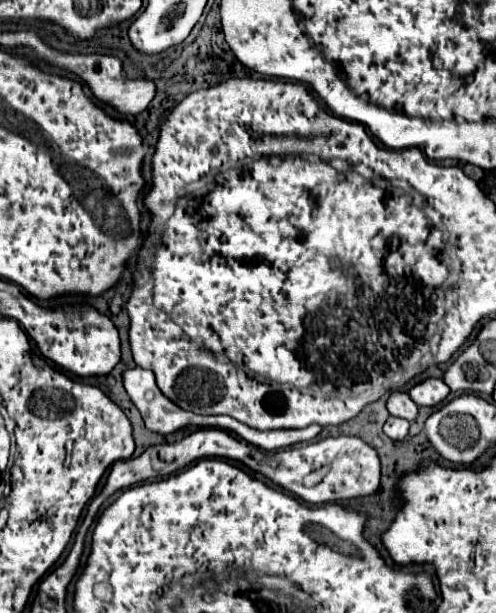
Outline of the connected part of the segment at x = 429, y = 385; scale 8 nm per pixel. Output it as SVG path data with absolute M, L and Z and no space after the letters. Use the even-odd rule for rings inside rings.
M429 377L429 379L413 385L413 387L409 389L409 395L411 395L411 399L413 399L417 405L433 407L433 405L439 405L439 403L449 395L449 387L445 385L443 379Z

